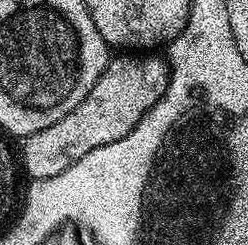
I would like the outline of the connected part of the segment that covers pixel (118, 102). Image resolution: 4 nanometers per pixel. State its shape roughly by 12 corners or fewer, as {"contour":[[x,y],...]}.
{"contour":[[119,53],[85,101],[22,140],[26,178],[121,141],[167,88],[155,53]]}

